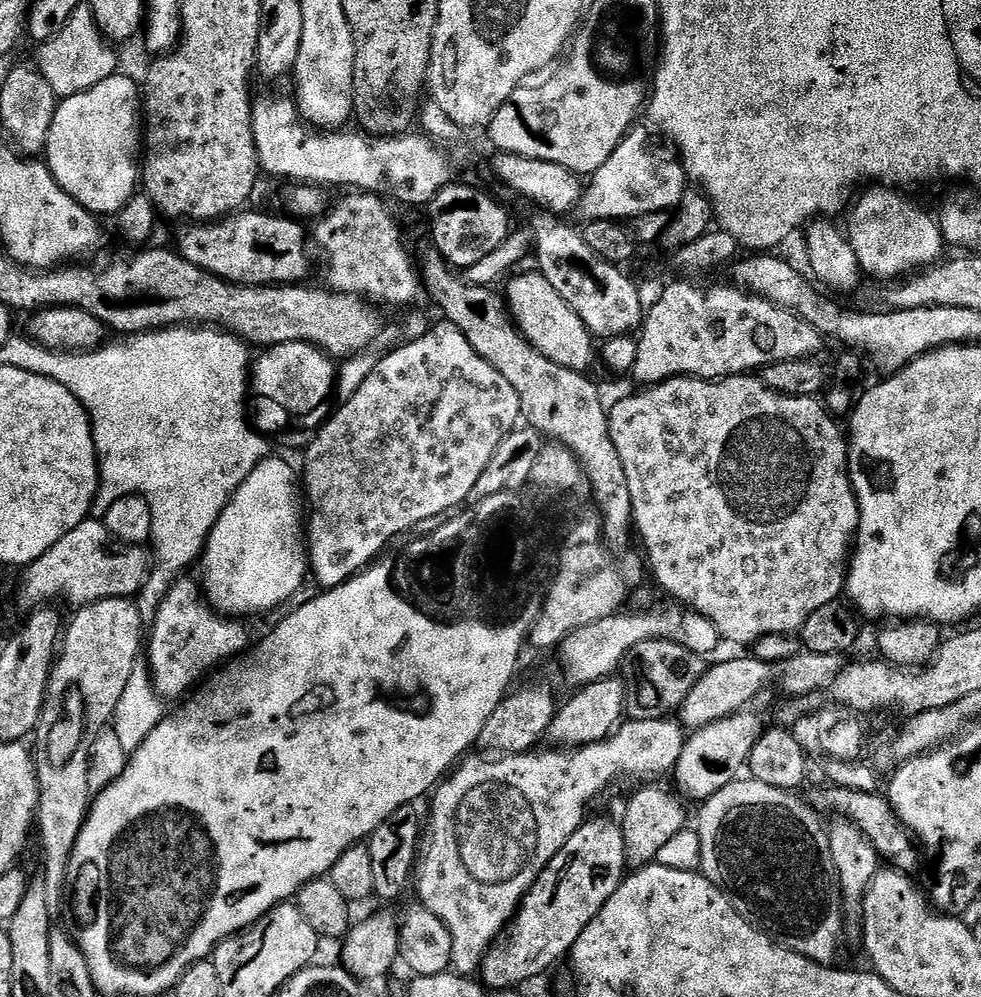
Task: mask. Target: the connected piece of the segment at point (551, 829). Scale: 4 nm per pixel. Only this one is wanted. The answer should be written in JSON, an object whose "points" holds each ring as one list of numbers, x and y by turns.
{"points":[[675,719,628,720,627,722,621,723,611,736,607,736,606,739,597,744,588,744,584,748,548,746,545,752,533,750,531,752,504,754,499,758,492,758,496,760,465,759,431,793,432,821,429,824,427,821,426,824,426,843,423,845,422,855,419,857,418,867,414,872,414,892,416,888,417,894,420,895,417,896,419,903,423,904,426,910,430,910,430,914,438,914,438,918,442,918,442,922,446,922,446,928,450,930,450,936,452,938,452,968,459,975,471,977,473,974,479,973,480,963,484,960,484,956,487,954,489,948,505,935,506,929,512,923,512,917,516,914,516,909,520,907,522,898,528,893,532,883,542,874,542,870,546,865,556,857,558,850,562,850,562,846,566,846,566,842,570,837,579,830,580,825,584,823,586,817,589,815,588,807,607,790,608,784,622,779,623,776,629,776,632,780,641,779,640,781,643,781,645,778,660,778,663,772,671,773,675,769,678,758,682,754,682,746,684,745,685,739,685,729,681,728]]}

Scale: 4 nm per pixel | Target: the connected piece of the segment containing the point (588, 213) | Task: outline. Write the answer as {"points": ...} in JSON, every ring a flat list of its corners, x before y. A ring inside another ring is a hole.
{"points":[[629,131,628,135,620,141,620,144,614,150,614,154,610,154,610,158,606,158,606,162,602,162,600,169,592,173,590,177,592,185,590,183,587,185,580,200,578,215,581,216,581,221,619,220,621,222,632,222,635,221,636,217,645,216,651,212,668,212,675,209,684,199,686,195,686,189,684,189,686,173,683,163,676,158,671,160,666,153,659,152,648,141,646,133,636,131]]}

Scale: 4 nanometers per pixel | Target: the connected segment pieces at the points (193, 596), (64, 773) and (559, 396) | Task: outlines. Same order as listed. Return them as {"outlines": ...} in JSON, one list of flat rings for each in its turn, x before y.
{"outlines":[[[181,578,172,585,155,618,150,621,150,635,146,640,146,663,152,673,152,683,161,697,168,702,187,697,205,677,215,672,225,662,247,652,250,647,248,628,244,625,247,623,217,612,208,603,201,585,188,579]],[[114,598,85,604,77,612,80,613,72,621,67,621,62,647,48,680,39,727,34,732,34,755,40,778,40,810,36,815,35,827,38,836,40,832,40,848,44,851,42,883,46,886,46,903,54,918,60,918,64,912,64,899,67,896,69,899,74,842,78,842,78,834,82,834,82,826,94,799,88,777,92,743,102,729,109,727,118,706,118,698,122,698,122,690,126,690,126,682,130,682,130,674,134,674,134,666,141,659,142,645,146,640,146,622,135,599]],[[429,250,425,254,424,264,422,260,422,284,426,292,432,295,433,302,444,311,443,319,456,324,458,330,466,334,466,342,470,342,470,346,474,346,474,350,478,350,478,354,486,358,486,362,490,362,490,366,494,366,494,370,498,370,498,374,502,374,502,378,506,378,510,386,514,386,520,403,520,414,526,421,527,427,533,428,549,441,564,445,576,457,584,473,585,481,590,488,592,484,592,496,596,499,597,506,600,507,598,519,602,525,603,543,612,550,626,547,628,539,634,536,630,486,626,482,626,470,622,470,622,458,618,458,618,450,610,438,608,408,603,398,600,397,595,382,587,380,589,377,585,373,566,370,566,366,558,366,558,362,550,362,550,358,546,358,539,350,532,347,530,341,517,328,511,312,508,311,508,301,501,293,499,296,498,293,492,292,496,290,491,287,483,284,470,284,461,277,460,281,455,275,459,276,439,252]]]}

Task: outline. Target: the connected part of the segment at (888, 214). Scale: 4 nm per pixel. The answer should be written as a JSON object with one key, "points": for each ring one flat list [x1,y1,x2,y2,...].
{"points":[[872,186,869,192,864,192,860,196,860,201,856,205,851,205,848,216,848,228,846,235,854,249,854,254,860,264,861,271,868,277,886,284,900,277,933,267,938,264,943,257,943,250,946,250,946,243,943,234,940,232,940,225,937,217,928,212,923,212,916,204,911,204,907,200,907,195,893,190,888,186]]}

